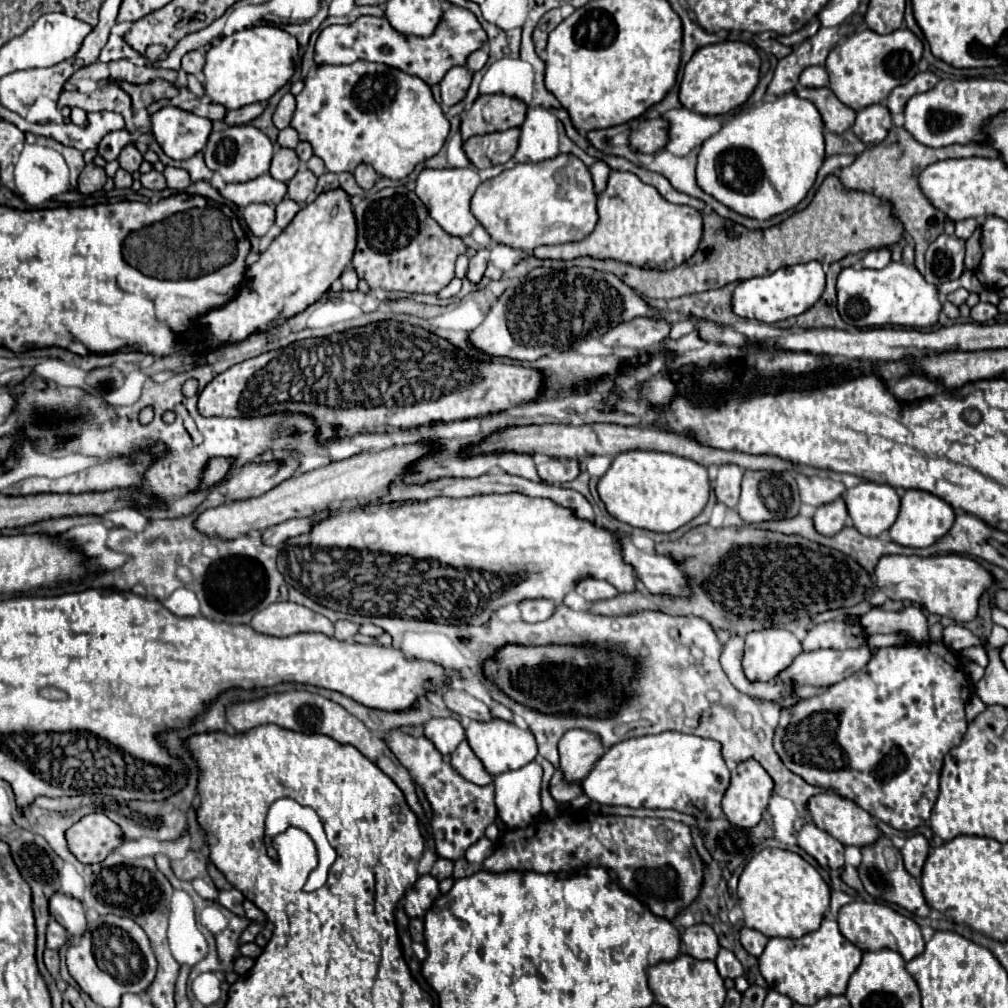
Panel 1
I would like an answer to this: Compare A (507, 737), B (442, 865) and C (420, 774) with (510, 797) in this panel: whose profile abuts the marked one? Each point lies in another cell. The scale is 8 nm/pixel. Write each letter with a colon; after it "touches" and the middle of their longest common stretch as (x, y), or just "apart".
A: touches (516, 769)
B: apart
C: touches (494, 798)

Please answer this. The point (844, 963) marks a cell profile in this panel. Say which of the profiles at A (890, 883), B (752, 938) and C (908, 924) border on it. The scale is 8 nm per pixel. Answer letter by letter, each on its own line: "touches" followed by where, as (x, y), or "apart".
A: apart
B: touches (763, 949)
C: touches (846, 937)

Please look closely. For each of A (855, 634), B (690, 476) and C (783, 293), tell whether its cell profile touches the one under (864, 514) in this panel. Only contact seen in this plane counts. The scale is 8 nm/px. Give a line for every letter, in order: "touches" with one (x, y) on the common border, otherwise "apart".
A: apart
B: apart
C: apart

